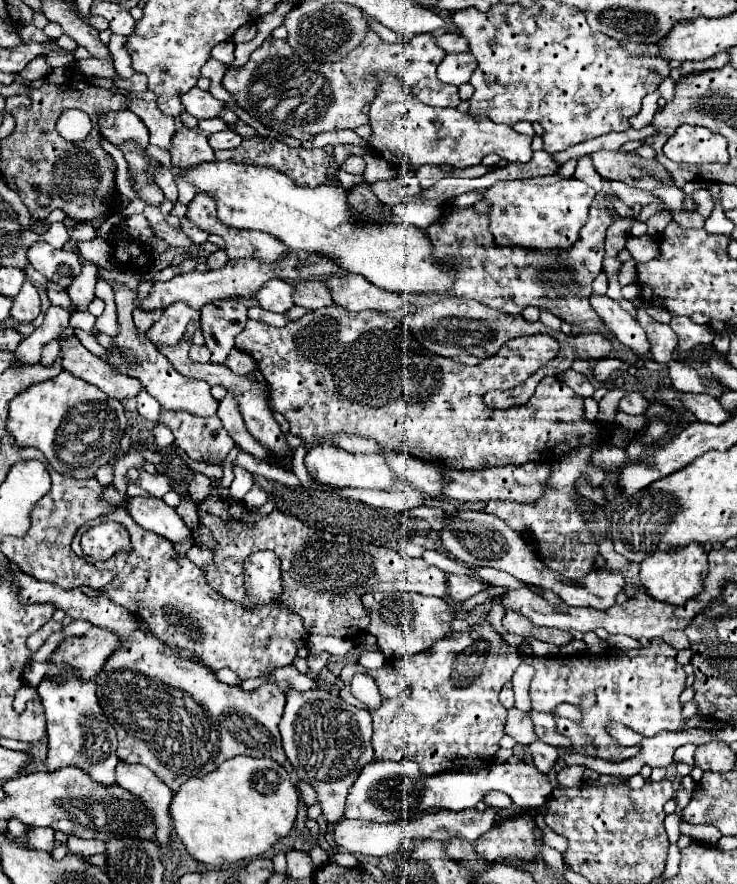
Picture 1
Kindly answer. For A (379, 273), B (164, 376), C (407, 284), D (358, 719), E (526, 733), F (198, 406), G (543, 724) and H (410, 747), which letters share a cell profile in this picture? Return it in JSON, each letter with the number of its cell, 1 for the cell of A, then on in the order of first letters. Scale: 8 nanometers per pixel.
{"A":1,"B":2,"C":1,"D":3,"E":4,"F":2,"G":5,"H":6}

